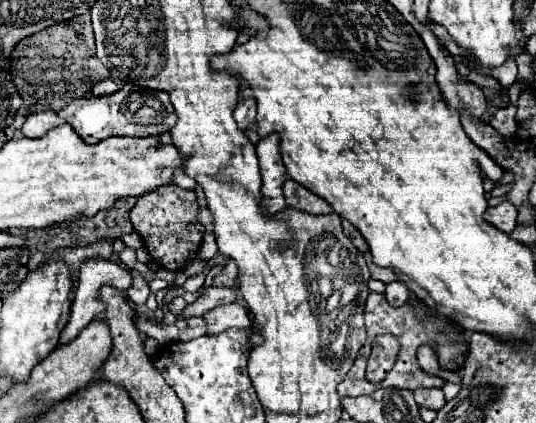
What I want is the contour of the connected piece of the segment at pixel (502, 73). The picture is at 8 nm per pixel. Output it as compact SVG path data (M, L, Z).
M513 58L509 59L502 66L489 70L482 68L482 73L485 76L493 76L501 84L502 87L510 87L516 81L518 70Z

